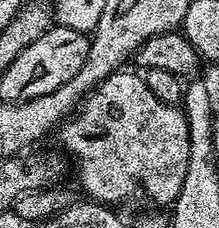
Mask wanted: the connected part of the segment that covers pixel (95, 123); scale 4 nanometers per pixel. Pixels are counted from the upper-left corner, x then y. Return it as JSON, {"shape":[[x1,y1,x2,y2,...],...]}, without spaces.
{"shape":[[117,71,97,85,76,110,74,119,59,126,58,134,64,140,63,148,76,156,76,165,80,168,80,185,87,196,97,203,116,207,119,201,128,201,131,197,140,197,145,193,152,197,153,206,168,207,182,191,182,179,186,179,186,167,190,163,190,135,188,120,183,108,162,103,150,87,146,87,139,72,124,73]]}

